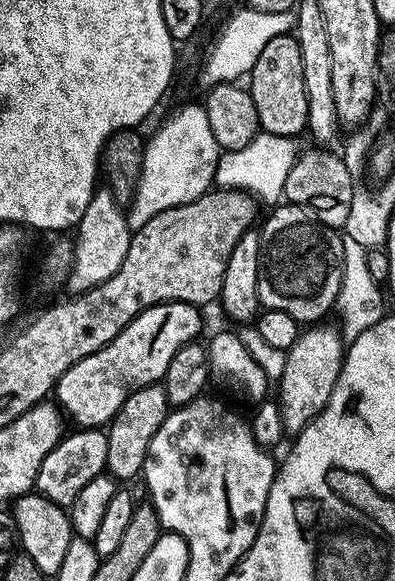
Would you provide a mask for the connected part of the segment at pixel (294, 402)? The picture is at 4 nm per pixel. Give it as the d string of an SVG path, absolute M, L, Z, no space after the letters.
M309 328L302 333L299 341L287 351L286 368L279 381L281 398L279 405L286 435L302 434L327 408L331 400L331 392L335 392L335 384L339 384L341 369L347 353L346 343L336 329Z

